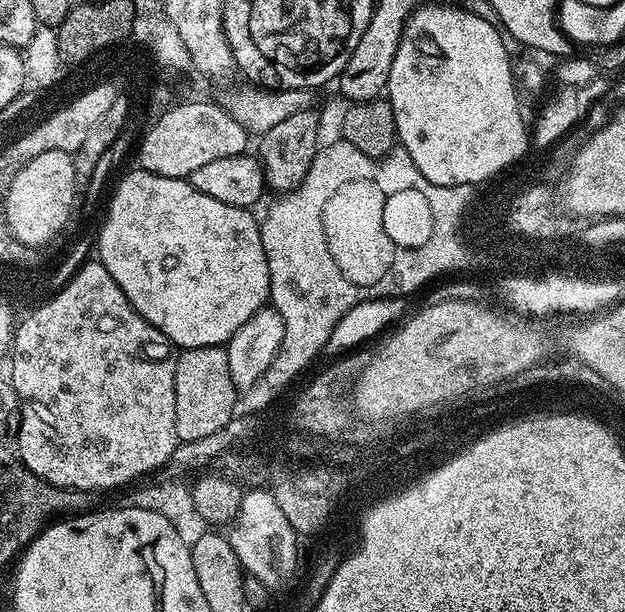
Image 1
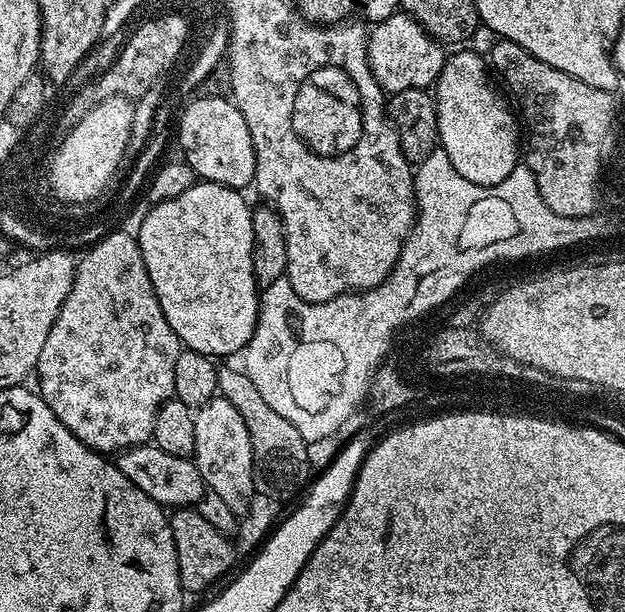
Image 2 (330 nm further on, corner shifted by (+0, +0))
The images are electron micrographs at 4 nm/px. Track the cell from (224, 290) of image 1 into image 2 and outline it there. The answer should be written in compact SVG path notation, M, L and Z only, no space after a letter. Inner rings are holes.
M198 182L186 190L186 194L178 194L178 198L170 198L161 204L153 204L147 210L144 221L140 224L138 239L142 250L142 262L146 262L146 274L150 274L150 282L154 286L154 294L158 294L158 302L162 306L162 314L166 314L166 322L170 322L170 330L178 334L181 345L187 351L197 352L203 356L221 358L243 353L244 347L250 342L254 334L256 319L260 313L260 292L254 278L254 262L252 261L252 243L254 230L252 229L252 208L243 200L241 193L234 188L227 188L224 184L210 184Z

